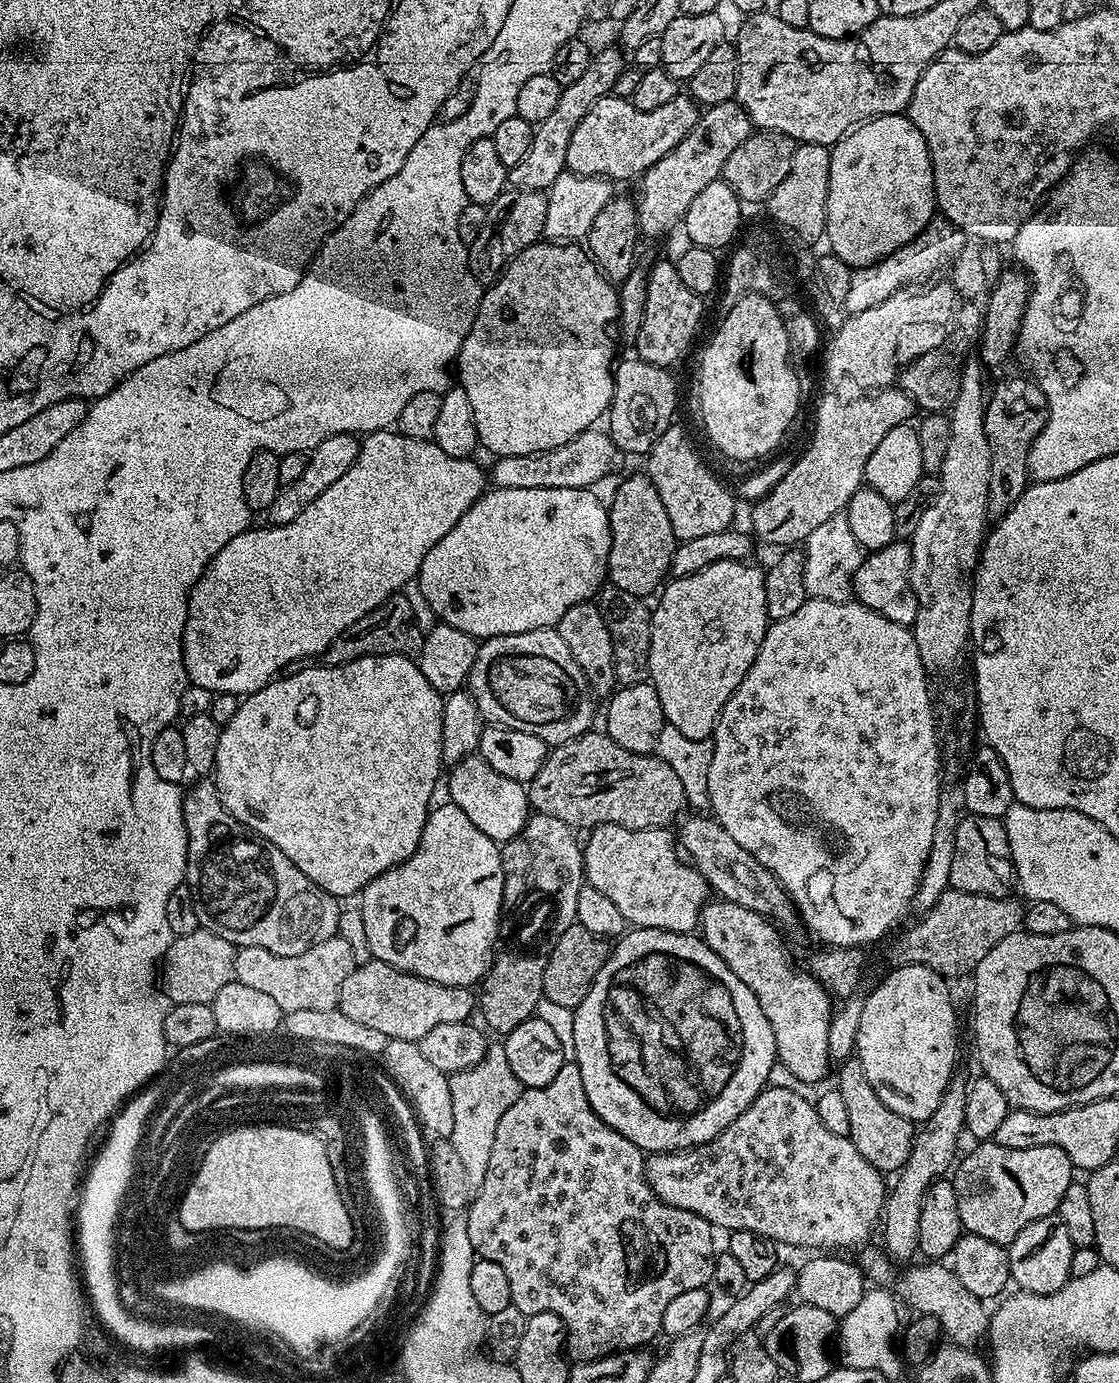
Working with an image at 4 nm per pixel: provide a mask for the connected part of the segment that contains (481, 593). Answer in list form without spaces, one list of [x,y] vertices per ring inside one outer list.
[[[489,487],[483,496],[479,496],[472,503],[470,510],[454,522],[454,530],[438,542],[422,558],[418,583],[422,594],[426,594],[426,602],[430,602],[430,610],[434,610],[437,621],[457,627],[466,634],[486,641],[491,636],[505,636],[506,634],[526,634],[530,630],[550,628],[559,625],[562,614],[570,610],[570,606],[589,603],[599,593],[608,574],[608,555],[612,545],[612,531],[608,521],[608,509],[605,501],[595,496],[592,488],[543,488],[542,490],[506,490],[505,488]]]

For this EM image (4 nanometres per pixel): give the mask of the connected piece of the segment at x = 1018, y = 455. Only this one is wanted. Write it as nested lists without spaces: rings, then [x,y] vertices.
[[[1027,375],[1024,376],[1012,376],[1005,384],[996,384],[993,388],[991,385],[986,396],[984,429],[990,442],[988,514],[992,518],[1005,516],[1010,506],[1014,506],[1014,502],[1022,498],[1025,488],[1030,483],[1028,474],[1030,446],[1048,421],[1048,400],[1042,394],[1039,383]]]

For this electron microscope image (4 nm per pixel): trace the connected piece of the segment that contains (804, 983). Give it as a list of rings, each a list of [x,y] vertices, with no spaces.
[[[719,898],[704,905],[698,928],[704,943],[750,986],[754,998],[758,998],[758,1006],[762,1006],[762,1014],[766,1014],[766,1022],[770,1022],[770,1030],[774,1030],[778,1063],[786,1066],[794,1078],[819,1085],[830,1065],[834,1000],[807,970],[792,961],[780,937],[781,929],[767,916]]]

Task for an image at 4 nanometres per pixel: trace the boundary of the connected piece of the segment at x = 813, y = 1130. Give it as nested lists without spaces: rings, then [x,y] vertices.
[[[767,1086],[760,1091],[758,1098],[754,1098],[754,1102],[750,1102],[750,1106],[746,1106],[742,1114],[738,1114],[738,1118],[734,1118],[734,1122],[730,1122],[730,1126],[726,1126],[726,1130],[722,1130],[722,1134],[718,1134],[710,1142],[699,1144],[697,1148],[687,1148],[685,1152],[658,1152],[649,1155],[644,1165],[644,1179],[663,1204],[674,1206],[678,1210],[690,1210],[690,1214],[698,1214],[698,1218],[711,1224],[713,1229],[728,1228],[727,1230],[732,1232],[753,1232],[762,1234],[768,1240],[775,1240],[780,1246],[789,1244],[792,1248],[812,1248],[808,1250],[856,1250],[867,1245],[871,1241],[868,1239],[871,1238],[872,1231],[875,1228],[877,1231],[881,1223],[886,1199],[885,1177],[874,1166],[870,1166],[870,1162],[866,1162],[862,1154],[858,1154],[858,1150],[847,1136],[839,1136],[822,1126],[822,1118],[818,1118],[818,1110],[813,1101],[802,1098],[802,1094],[794,1094],[794,1090]]]

